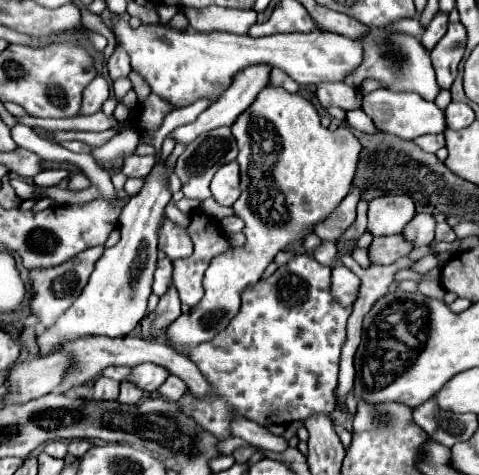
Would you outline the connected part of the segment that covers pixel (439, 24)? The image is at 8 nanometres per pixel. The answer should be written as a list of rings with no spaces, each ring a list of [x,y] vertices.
[[[436,13],[434,15],[434,19],[430,21],[430,25],[426,27],[426,31],[424,31],[424,35],[422,35],[422,45],[430,51],[442,37],[444,37],[444,33],[446,33],[446,27],[448,27],[448,13]]]

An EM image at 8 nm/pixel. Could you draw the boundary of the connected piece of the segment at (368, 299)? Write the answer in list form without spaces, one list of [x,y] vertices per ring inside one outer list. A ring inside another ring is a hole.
[[[338,241],[338,243],[336,243],[338,253],[340,253],[340,261],[342,261],[350,271],[354,271],[354,273],[360,277],[360,281],[362,281],[362,285],[360,285],[360,293],[358,293],[358,299],[356,299],[356,303],[354,303],[354,307],[352,307],[350,317],[348,317],[348,337],[346,337],[346,343],[344,343],[344,347],[342,347],[340,377],[338,377],[338,387],[336,387],[338,405],[340,405],[344,411],[346,411],[346,395],[348,395],[348,391],[352,389],[352,383],[354,383],[354,353],[356,353],[356,349],[358,349],[358,345],[360,345],[362,321],[364,321],[364,317],[368,315],[368,311],[372,309],[374,301],[376,301],[376,299],[380,299],[380,297],[388,291],[388,285],[394,281],[394,273],[396,273],[398,269],[408,269],[408,267],[412,265],[412,261],[410,261],[408,257],[404,257],[404,259],[398,259],[396,263],[392,263],[392,265],[370,265],[368,269],[362,269],[362,267],[352,259],[352,255],[350,255],[350,247],[352,247],[352,245],[354,245],[354,241]]]

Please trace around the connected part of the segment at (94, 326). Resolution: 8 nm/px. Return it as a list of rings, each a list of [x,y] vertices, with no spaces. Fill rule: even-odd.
[[[158,157],[156,165],[152,167],[152,171],[148,173],[148,177],[144,179],[144,187],[140,193],[136,195],[128,195],[128,193],[118,193],[120,199],[128,199],[126,205],[122,207],[122,213],[120,213],[120,233],[122,233],[122,239],[112,247],[112,249],[106,249],[104,255],[96,261],[94,265],[94,271],[88,279],[88,285],[82,289],[78,301],[52,325],[48,327],[36,341],[38,341],[38,347],[40,347],[40,355],[50,355],[54,351],[54,347],[58,347],[60,343],[66,343],[66,341],[72,341],[76,337],[82,337],[82,335],[106,335],[106,337],[126,337],[136,325],[138,321],[146,315],[146,303],[148,303],[148,297],[152,293],[152,273],[156,269],[156,253],[158,253],[158,227],[160,227],[160,221],[164,219],[164,207],[168,205],[172,193],[168,191],[168,163],[166,159]]]

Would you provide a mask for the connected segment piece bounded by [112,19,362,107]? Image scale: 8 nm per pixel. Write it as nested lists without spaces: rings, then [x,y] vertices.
[[[114,19],[114,23],[112,23],[112,33],[114,33],[118,45],[128,53],[130,63],[132,63],[132,71],[136,71],[136,73],[148,83],[148,87],[150,87],[152,93],[156,93],[160,99],[168,101],[172,107],[186,107],[186,105],[196,103],[198,99],[208,99],[210,103],[214,103],[214,101],[228,89],[228,85],[232,83],[232,77],[234,77],[240,69],[246,69],[248,65],[270,65],[272,69],[282,69],[284,73],[288,73],[288,77],[292,77],[292,79],[294,79],[296,83],[300,83],[300,85],[308,85],[308,83],[316,85],[316,83],[322,83],[322,81],[342,81],[342,79],[344,79],[352,69],[356,69],[356,67],[360,65],[360,61],[362,61],[362,43],[360,43],[360,41],[354,41],[354,39],[348,39],[348,37],[344,37],[344,35],[338,35],[338,33],[320,33],[320,31],[314,31],[314,33],[268,35],[268,37],[254,39],[254,37],[248,37],[248,35],[236,35],[236,33],[228,33],[228,31],[208,31],[208,33],[196,31],[196,29],[184,29],[184,31],[180,31],[180,29],[170,27],[170,25],[140,25],[140,27],[132,29],[130,23],[124,21],[124,19]]]

